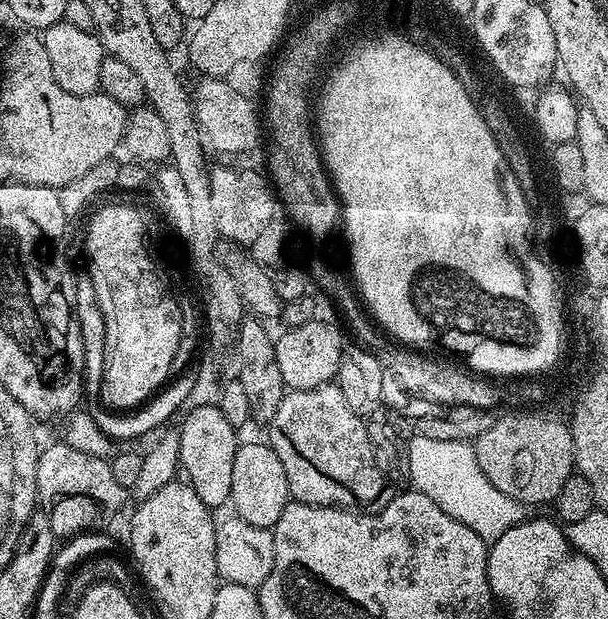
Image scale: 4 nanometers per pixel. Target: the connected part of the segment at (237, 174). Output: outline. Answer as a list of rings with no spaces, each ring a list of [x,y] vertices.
[[[214,168],[210,172],[214,228],[223,236],[223,241],[249,246],[256,242],[264,226],[276,219],[276,193],[269,179],[259,172],[253,172],[250,168]]]

